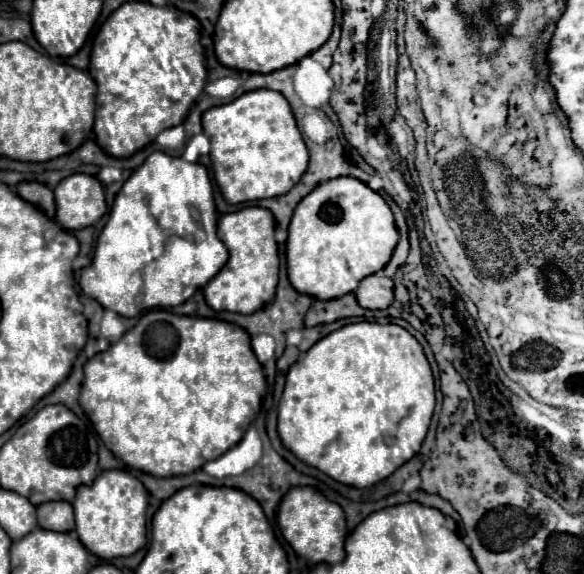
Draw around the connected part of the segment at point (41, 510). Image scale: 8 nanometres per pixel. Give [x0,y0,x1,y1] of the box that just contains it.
[37,501,73,531]

